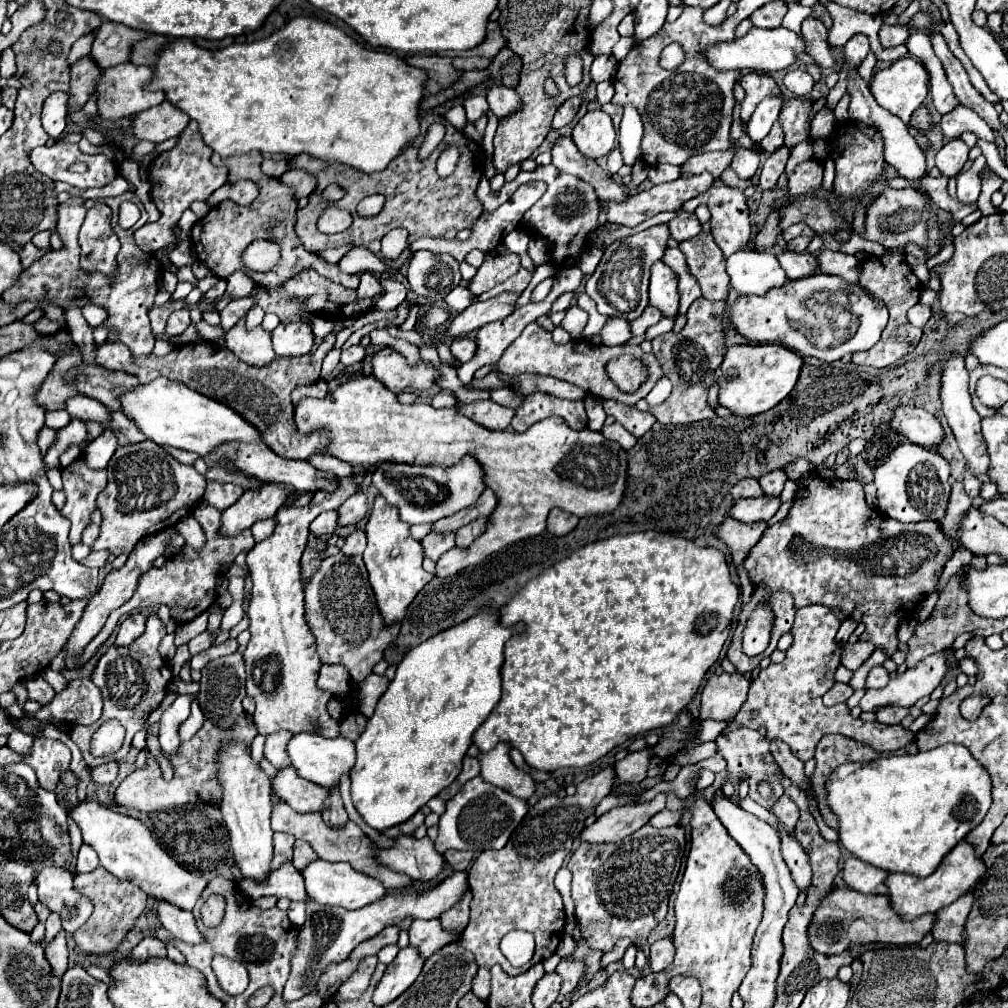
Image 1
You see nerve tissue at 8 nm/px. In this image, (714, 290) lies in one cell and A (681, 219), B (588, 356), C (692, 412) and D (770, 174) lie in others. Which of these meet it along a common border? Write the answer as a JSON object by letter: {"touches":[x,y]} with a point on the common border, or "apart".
{"A":{"touches":[692,236]},"B":"apart","C":{"touches":[712,300]},"D":"apart"}

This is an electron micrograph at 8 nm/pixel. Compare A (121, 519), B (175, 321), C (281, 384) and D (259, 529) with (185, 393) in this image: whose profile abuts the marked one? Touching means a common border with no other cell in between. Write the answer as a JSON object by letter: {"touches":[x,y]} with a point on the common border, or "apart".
{"A":{"touches":[155,442]},"B":"apart","C":{"touches":[209,398]},"D":"apart"}

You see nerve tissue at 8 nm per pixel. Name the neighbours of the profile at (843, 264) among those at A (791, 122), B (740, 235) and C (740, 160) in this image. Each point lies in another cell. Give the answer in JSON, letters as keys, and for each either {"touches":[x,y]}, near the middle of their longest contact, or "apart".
{"A":"apart","B":"apart","C":"apart"}

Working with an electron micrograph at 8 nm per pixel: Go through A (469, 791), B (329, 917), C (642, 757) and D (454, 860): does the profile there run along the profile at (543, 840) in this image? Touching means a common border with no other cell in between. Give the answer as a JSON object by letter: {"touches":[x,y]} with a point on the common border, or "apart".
{"A":{"touches":[508,838]},"B":{"touches":[466,880]},"C":{"touches":[615,773]},"D":{"touches":[471,863]}}

